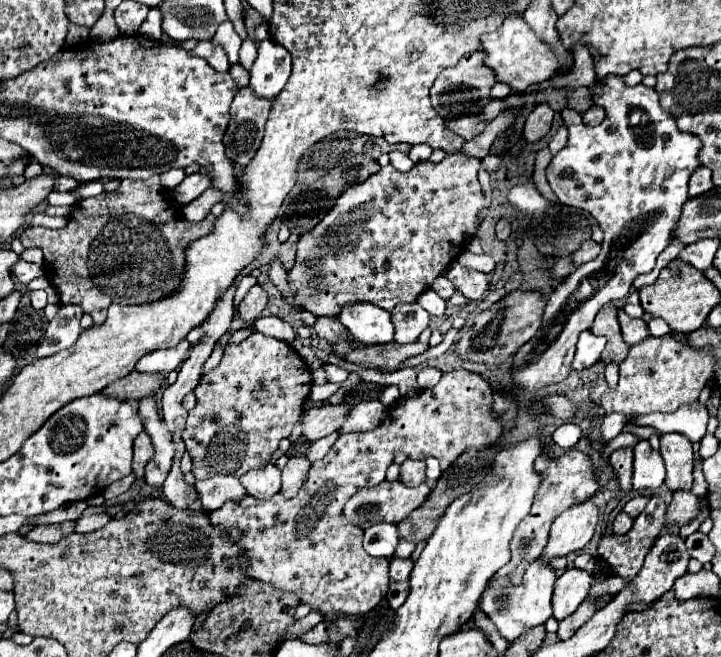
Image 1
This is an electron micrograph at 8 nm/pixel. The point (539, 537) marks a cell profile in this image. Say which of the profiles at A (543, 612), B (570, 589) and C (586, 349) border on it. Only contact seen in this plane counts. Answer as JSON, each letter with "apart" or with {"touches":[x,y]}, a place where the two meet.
{"A":{"touches":[524,571]},"B":"apart","C":"apart"}

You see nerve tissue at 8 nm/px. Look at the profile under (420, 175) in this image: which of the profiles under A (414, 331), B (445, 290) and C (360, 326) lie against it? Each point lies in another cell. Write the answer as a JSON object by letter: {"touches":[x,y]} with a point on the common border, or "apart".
{"A":{"touches":[402,303]},"B":{"touches":[435,278]},"C":{"touches":[364,301]}}

